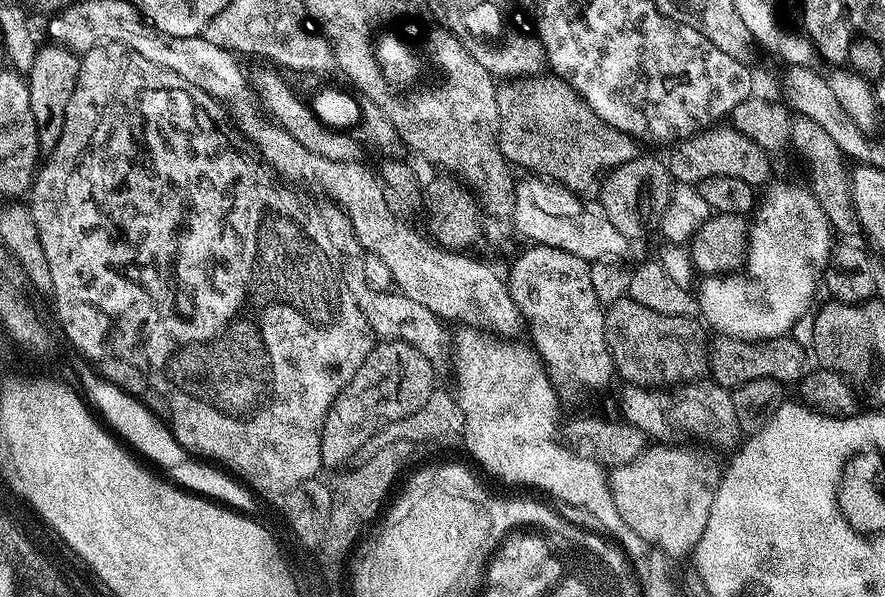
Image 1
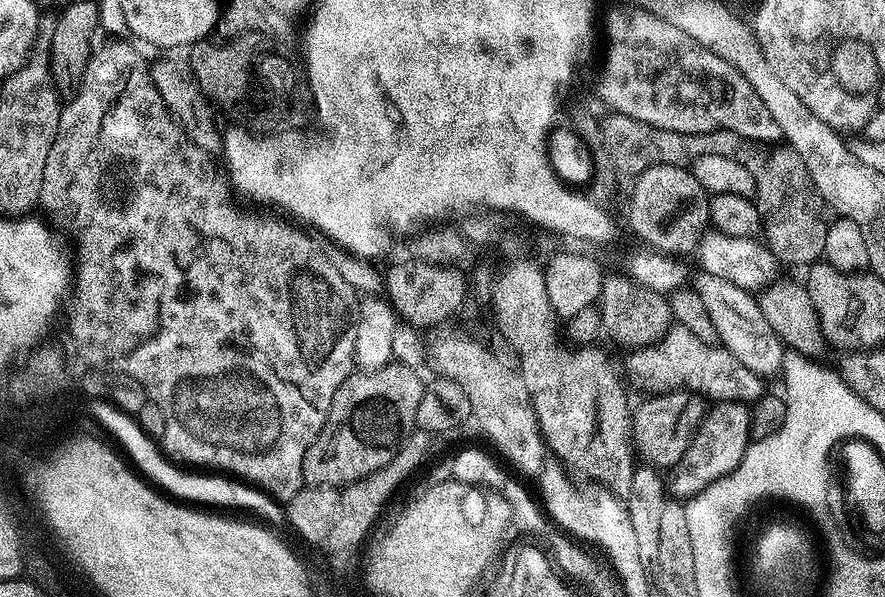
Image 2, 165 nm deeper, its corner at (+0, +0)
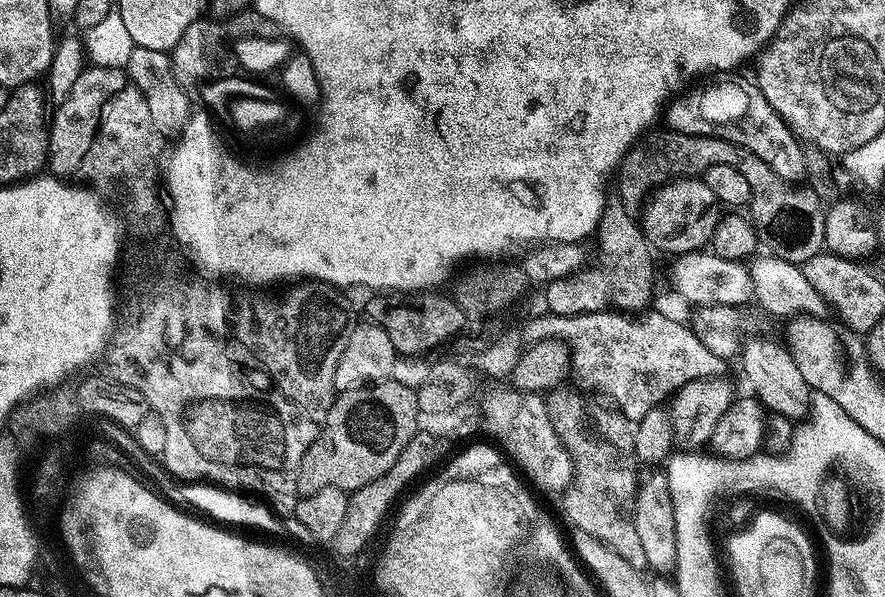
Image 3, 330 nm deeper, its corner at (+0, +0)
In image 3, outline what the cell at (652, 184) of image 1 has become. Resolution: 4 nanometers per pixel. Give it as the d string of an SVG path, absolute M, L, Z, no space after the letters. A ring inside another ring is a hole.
M699 179L669 180L661 188L655 189L643 205L644 237L657 253L673 252L676 258L683 257L685 253L701 251L711 241L722 218L721 209L712 208L713 200L712 191Z

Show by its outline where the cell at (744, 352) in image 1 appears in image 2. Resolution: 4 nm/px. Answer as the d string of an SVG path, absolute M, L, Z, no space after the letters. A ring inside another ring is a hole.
M679 326L669 328L655 346L633 351L629 356L632 357L628 364L634 375L641 376L644 380L653 380L664 390L687 390L712 402L725 400L749 406L766 392L765 377L742 366L742 362L738 362L738 358L734 358L730 350L719 343L702 342L702 338Z

